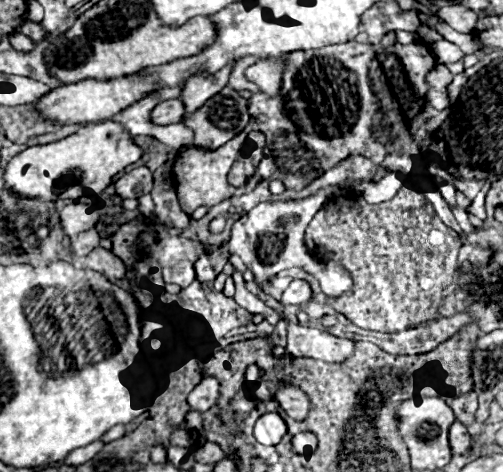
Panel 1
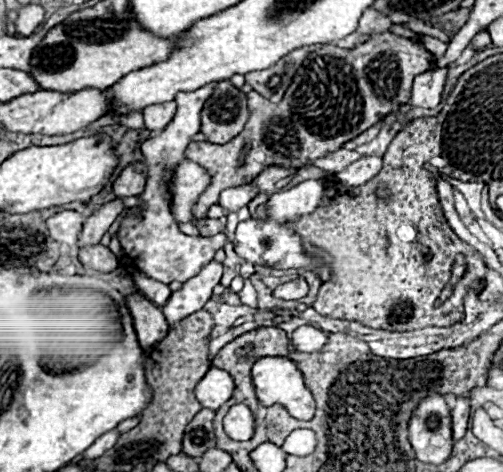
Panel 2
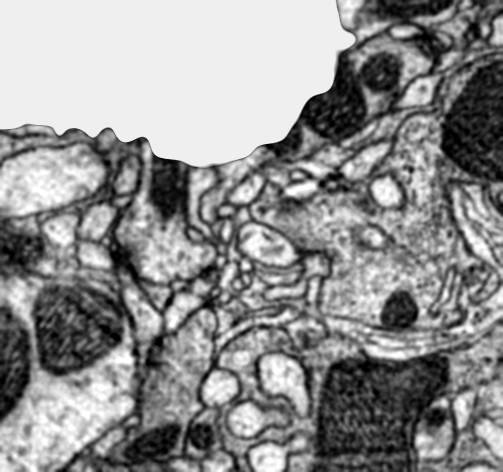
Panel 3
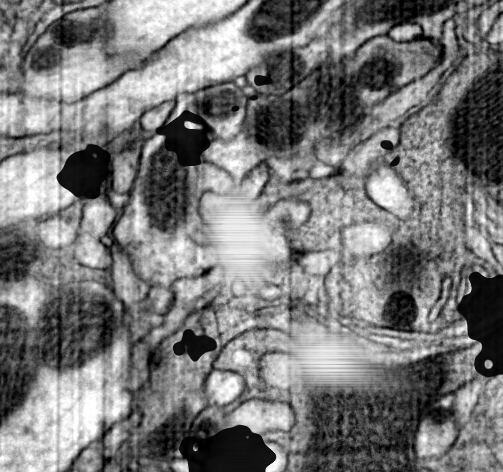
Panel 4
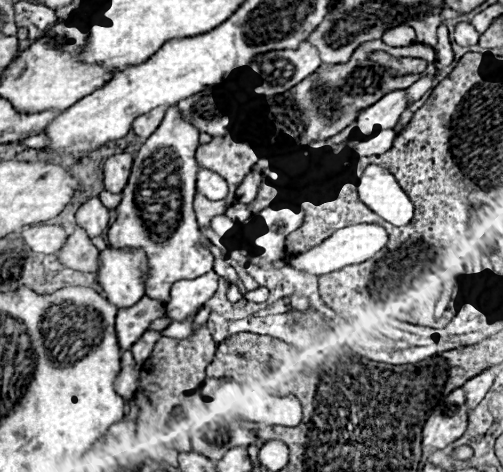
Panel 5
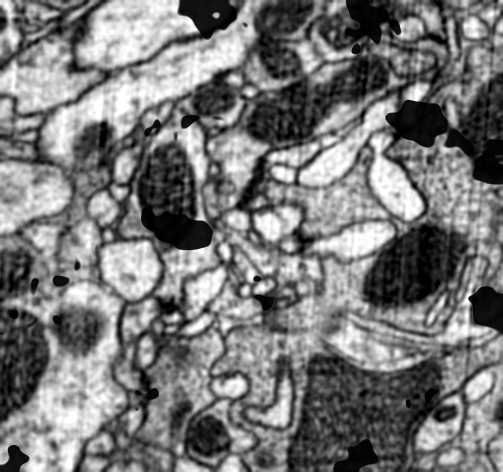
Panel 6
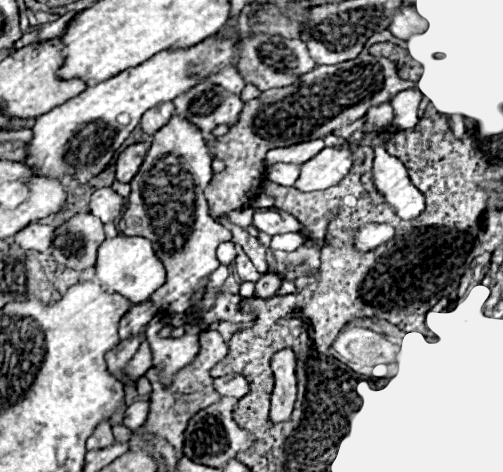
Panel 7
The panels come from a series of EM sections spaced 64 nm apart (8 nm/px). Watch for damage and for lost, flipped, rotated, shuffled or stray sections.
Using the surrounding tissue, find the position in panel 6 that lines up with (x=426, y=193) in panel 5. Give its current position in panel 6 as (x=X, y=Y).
(x=433, y=188)

